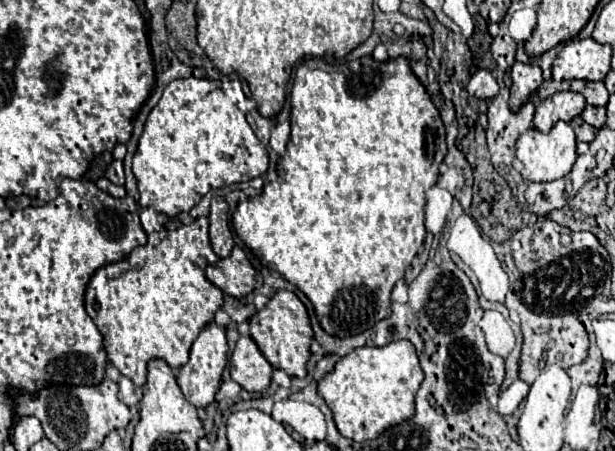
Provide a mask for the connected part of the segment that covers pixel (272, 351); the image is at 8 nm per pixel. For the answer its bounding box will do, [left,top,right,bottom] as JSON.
[250,291,314,377]

